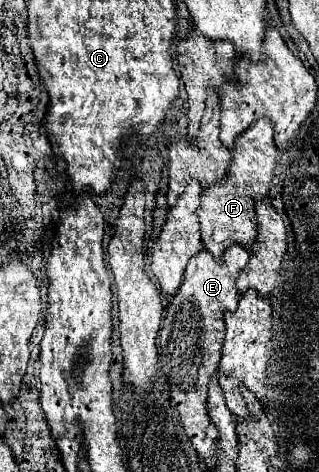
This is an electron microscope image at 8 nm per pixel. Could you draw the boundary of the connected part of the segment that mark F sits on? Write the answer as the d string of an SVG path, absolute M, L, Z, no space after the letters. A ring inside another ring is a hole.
M258 119L252 123L240 137L236 137L234 149L230 149L232 159L230 167L226 171L226 179L202 187L200 193L200 207L196 211L198 221L200 221L200 233L202 233L202 243L208 251L214 253L216 259L222 257L224 249L232 243L240 243L246 249L256 239L256 211L254 203L264 201L270 191L270 183L274 177L276 161L278 161L278 149L272 139L272 123L268 119Z

